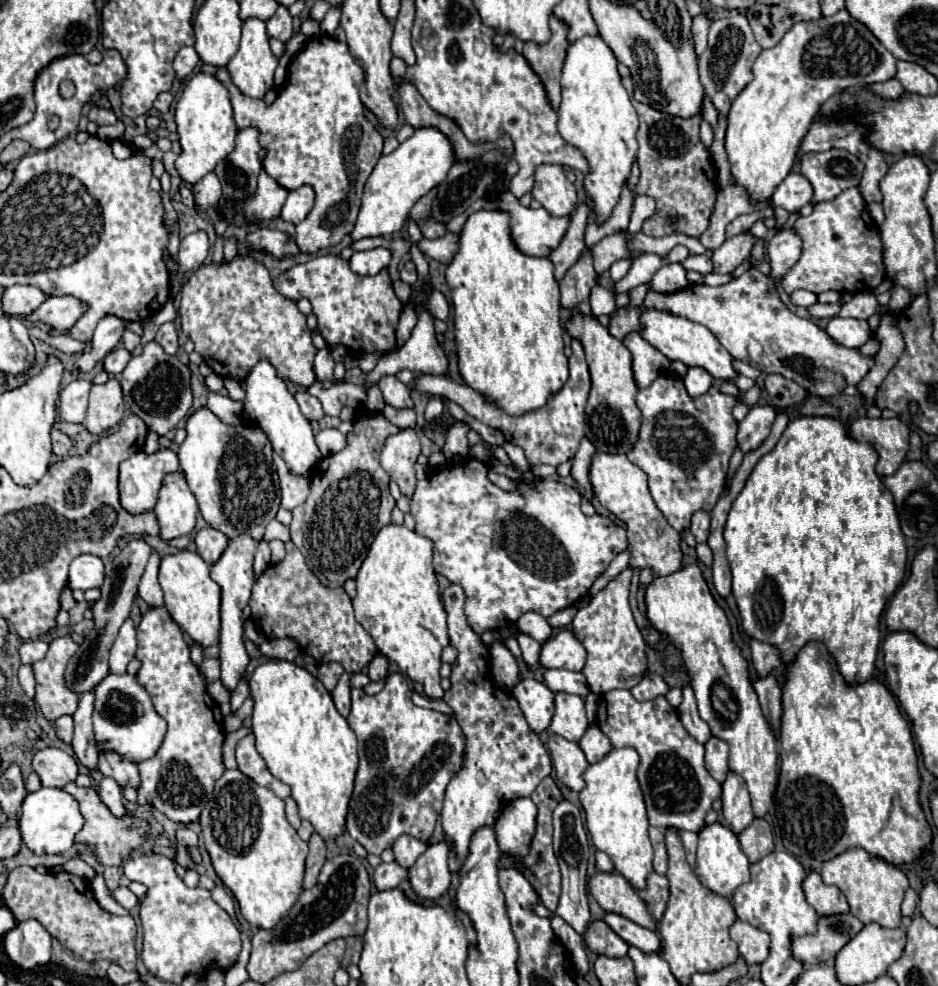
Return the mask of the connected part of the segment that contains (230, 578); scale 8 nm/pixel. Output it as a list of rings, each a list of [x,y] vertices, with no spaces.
[[[239,534],[229,538],[229,544],[221,558],[211,566],[211,578],[221,586],[221,636],[219,636],[219,646],[221,646],[221,682],[227,690],[235,690],[241,674],[245,672],[249,664],[249,656],[245,652],[243,644],[243,620],[241,612],[247,606],[251,598],[251,588],[255,584],[255,574],[253,574],[253,558],[257,552],[259,540],[255,540],[249,534]]]

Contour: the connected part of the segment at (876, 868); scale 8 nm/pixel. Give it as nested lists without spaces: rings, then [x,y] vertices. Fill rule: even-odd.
[[[849,848],[843,854],[823,862],[821,876],[825,884],[837,886],[845,894],[851,912],[857,914],[857,918],[861,918],[863,924],[877,922],[885,928],[893,928],[901,924],[899,906],[903,902],[903,892],[909,884],[907,884],[905,872],[899,866],[879,856],[873,856],[861,848]]]

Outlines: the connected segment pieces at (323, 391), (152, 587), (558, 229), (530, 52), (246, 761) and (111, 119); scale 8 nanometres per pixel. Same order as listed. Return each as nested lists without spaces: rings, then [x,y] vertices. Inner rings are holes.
[[[317,380],[315,384],[311,384],[307,388],[307,392],[321,400],[323,410],[329,416],[337,416],[343,406],[351,406],[353,410],[365,406],[365,390],[361,386],[357,386],[357,384],[351,384],[351,382],[343,382],[343,384],[337,384],[337,386],[325,388]]]
[[[153,550],[151,558],[149,558],[149,564],[143,572],[143,578],[139,582],[139,596],[149,606],[161,606],[163,604],[163,590],[161,590],[161,584],[159,584],[159,578],[157,578],[159,562],[161,562],[161,556],[159,556],[157,550]]]
[[[501,192],[495,200],[495,208],[509,210],[513,218],[513,240],[525,254],[533,256],[549,256],[561,244],[571,222],[569,216],[555,218],[545,208],[523,208],[511,192]]]
[[[553,14],[549,18],[549,28],[551,28],[551,40],[545,44],[537,44],[531,40],[525,42],[523,56],[529,60],[533,70],[537,70],[537,74],[541,76],[545,90],[549,94],[549,100],[557,108],[561,102],[559,78],[561,78],[561,62],[565,60],[565,50],[569,46],[567,42],[569,28],[563,20],[559,20]]]
[[[247,734],[237,744],[237,764],[239,764],[239,770],[245,776],[249,776],[251,780],[255,780],[259,786],[265,786],[265,788],[273,790],[279,798],[287,798],[289,796],[289,786],[285,782],[277,780],[273,774],[269,774],[263,758],[257,754],[253,734]]]
[[[93,106],[89,110],[89,120],[95,122],[95,124],[115,124],[117,122],[117,116],[111,112],[111,110],[105,110],[105,108],[99,108],[99,106]]]

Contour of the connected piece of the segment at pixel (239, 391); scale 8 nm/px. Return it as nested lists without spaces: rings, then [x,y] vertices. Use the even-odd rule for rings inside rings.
[[[225,376],[225,388],[227,388],[231,400],[237,400],[237,402],[245,400],[245,382],[243,380],[233,378],[233,376]]]

